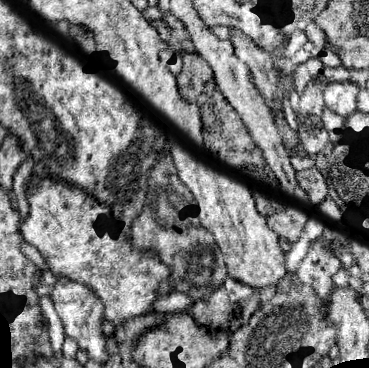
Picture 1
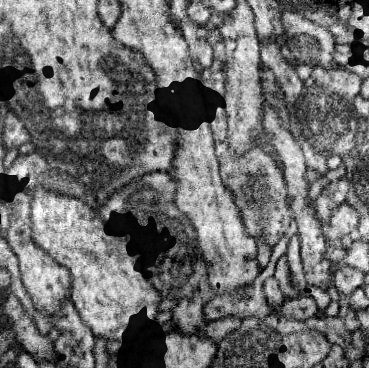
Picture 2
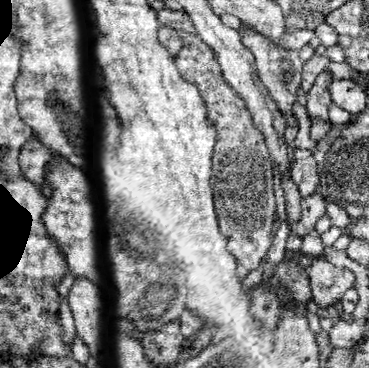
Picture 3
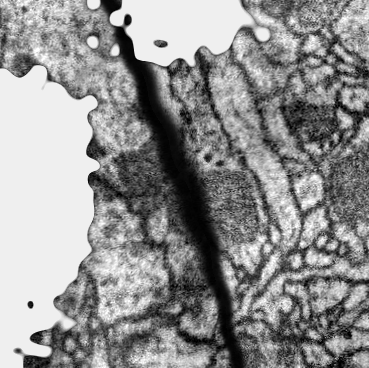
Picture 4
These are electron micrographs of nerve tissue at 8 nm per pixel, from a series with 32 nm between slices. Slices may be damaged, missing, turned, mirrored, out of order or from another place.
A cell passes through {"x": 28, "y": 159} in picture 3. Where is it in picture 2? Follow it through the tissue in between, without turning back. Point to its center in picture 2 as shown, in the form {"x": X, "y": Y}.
{"x": 14, "y": 130}

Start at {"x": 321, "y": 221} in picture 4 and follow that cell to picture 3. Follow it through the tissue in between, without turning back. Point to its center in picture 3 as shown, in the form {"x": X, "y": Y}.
{"x": 314, "y": 207}

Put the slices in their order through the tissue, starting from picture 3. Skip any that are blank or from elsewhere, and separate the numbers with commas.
3, 1, 4, 2

